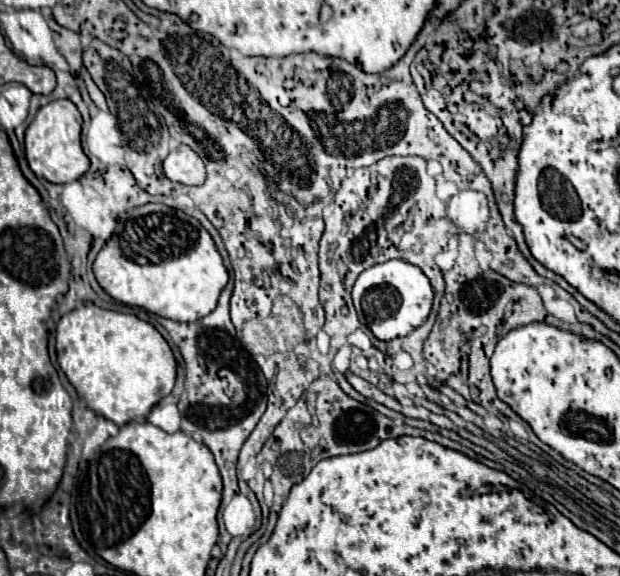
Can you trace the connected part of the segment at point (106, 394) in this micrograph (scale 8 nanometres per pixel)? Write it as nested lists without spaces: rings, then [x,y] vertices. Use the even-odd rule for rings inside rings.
[[[98,306],[74,308],[60,318],[56,326],[56,358],[62,372],[76,388],[78,396],[88,404],[88,408],[106,420],[112,420],[116,426],[144,418],[164,396],[172,392],[176,381],[174,354],[168,342],[152,324],[140,320],[134,314],[122,314]]]

